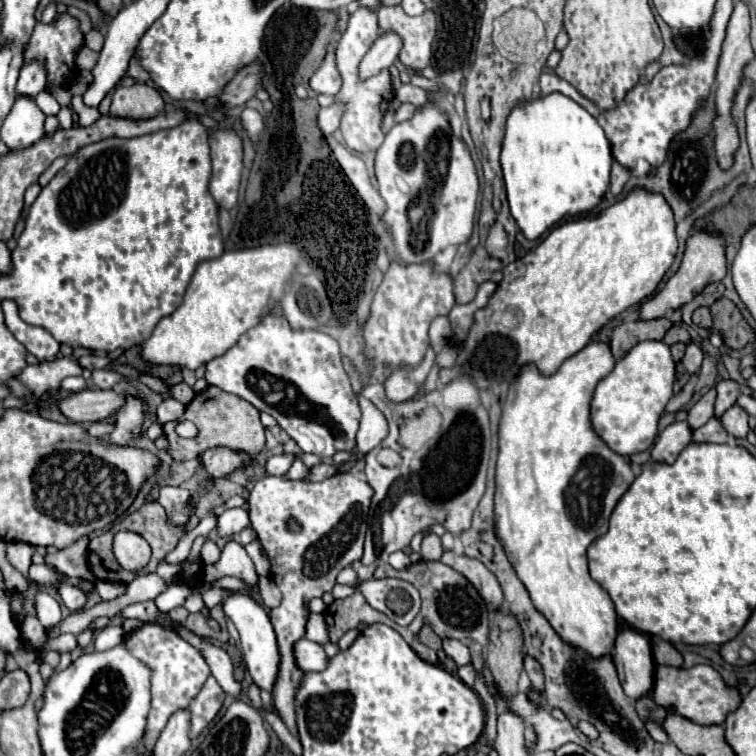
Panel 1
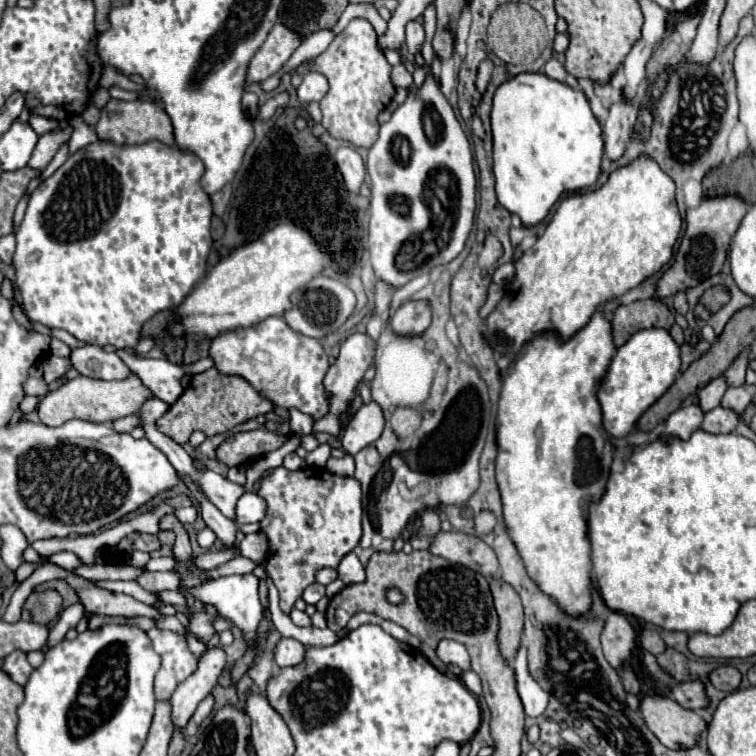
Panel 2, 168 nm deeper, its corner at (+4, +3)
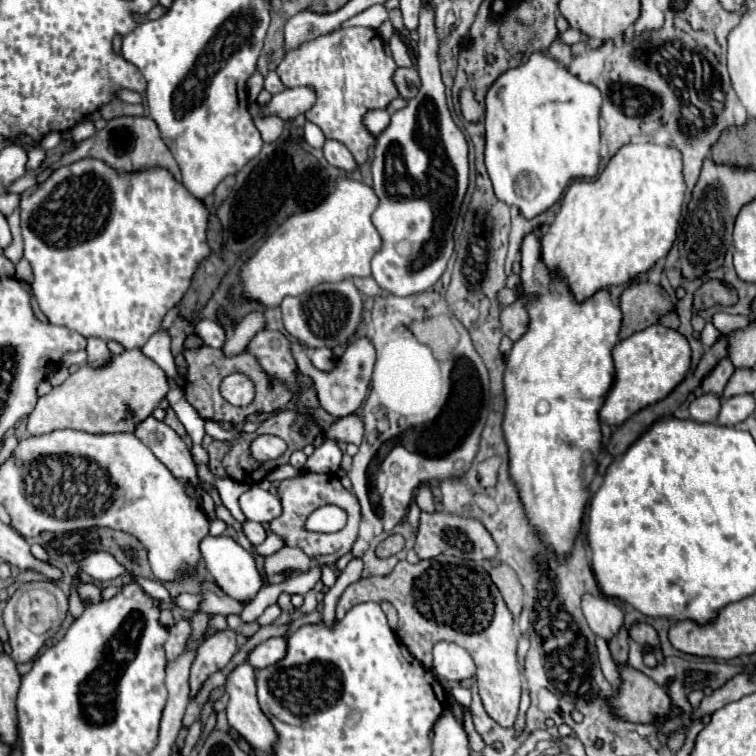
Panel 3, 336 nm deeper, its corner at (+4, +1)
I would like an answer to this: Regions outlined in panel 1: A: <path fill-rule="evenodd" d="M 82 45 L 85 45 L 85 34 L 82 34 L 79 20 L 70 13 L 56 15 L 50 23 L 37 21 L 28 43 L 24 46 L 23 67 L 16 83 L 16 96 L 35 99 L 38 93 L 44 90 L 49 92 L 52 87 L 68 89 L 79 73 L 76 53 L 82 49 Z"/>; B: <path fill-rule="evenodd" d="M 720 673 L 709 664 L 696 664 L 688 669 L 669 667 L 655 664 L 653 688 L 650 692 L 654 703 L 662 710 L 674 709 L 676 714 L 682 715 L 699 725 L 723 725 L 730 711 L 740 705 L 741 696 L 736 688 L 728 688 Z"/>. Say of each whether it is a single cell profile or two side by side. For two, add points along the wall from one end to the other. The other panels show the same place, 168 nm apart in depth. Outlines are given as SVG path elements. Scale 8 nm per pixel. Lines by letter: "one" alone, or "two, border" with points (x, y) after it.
A: two, border (23, 66), (33, 60), (43, 66), (46, 80), (45, 89)
B: one

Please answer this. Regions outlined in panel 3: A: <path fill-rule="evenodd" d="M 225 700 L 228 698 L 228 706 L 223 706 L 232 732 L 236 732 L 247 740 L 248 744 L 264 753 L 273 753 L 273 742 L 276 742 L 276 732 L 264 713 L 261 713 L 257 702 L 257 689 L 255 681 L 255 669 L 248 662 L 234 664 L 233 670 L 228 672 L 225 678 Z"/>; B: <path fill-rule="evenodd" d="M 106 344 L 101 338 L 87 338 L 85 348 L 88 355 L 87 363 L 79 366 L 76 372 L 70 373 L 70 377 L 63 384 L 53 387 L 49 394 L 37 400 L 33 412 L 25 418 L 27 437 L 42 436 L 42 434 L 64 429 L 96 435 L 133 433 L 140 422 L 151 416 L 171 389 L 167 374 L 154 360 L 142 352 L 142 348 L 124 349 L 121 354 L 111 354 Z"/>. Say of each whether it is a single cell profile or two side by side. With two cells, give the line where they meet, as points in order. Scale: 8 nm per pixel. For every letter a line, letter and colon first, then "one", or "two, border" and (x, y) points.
A: one
B: two, border (111, 354), (102, 365), (94, 366), (89, 365), (87, 362)

